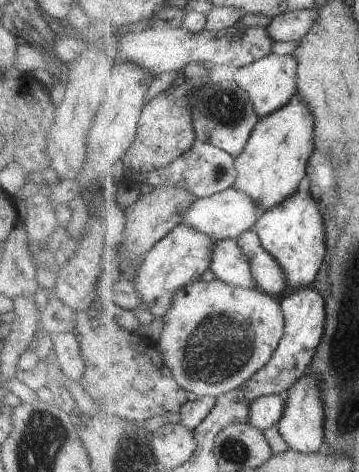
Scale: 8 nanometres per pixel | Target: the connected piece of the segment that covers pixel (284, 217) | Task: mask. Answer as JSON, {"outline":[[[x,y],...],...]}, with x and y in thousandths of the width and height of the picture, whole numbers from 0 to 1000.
{"outline":[[[858,390],[827,405],[822,417],[788,426],[788,434],[738,447],[710,487],[738,528],[766,544],[772,561],[783,561],[783,570],[794,574],[811,617],[872,612],[877,587],[891,578],[914,542],[914,513],[891,436],[883,434],[883,422],[872,417]]]}

